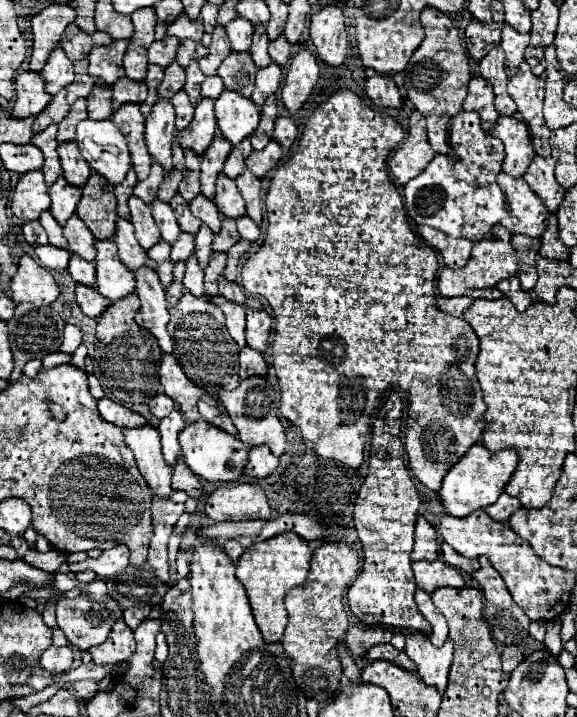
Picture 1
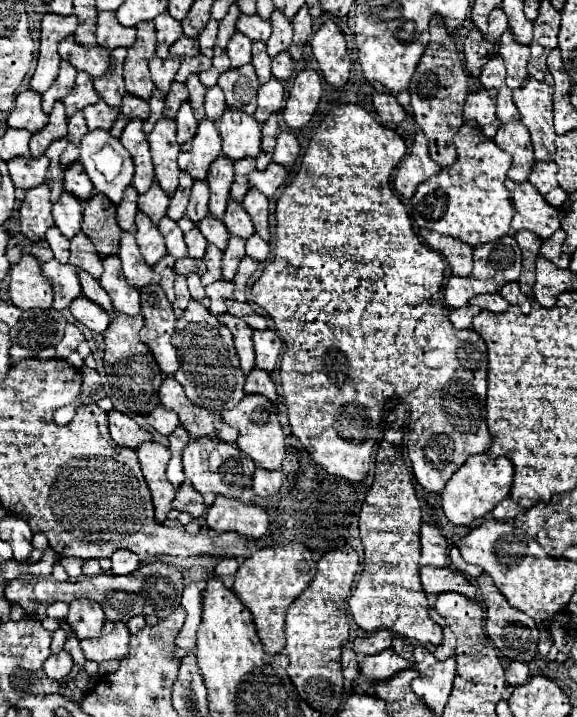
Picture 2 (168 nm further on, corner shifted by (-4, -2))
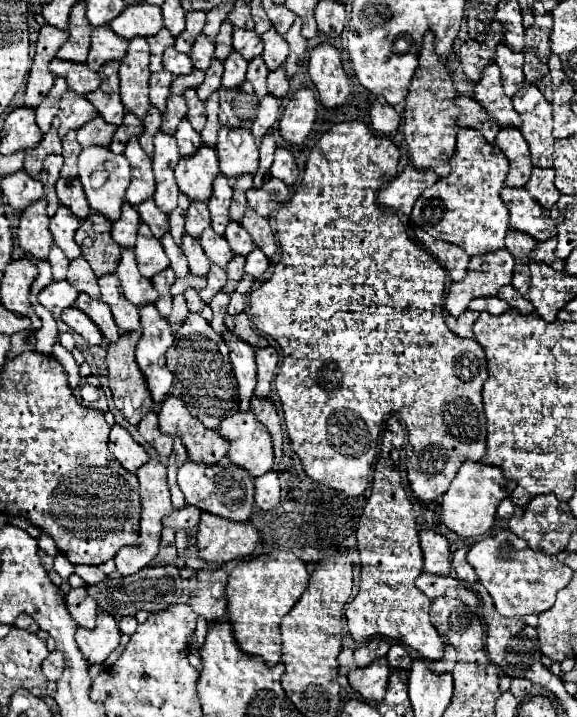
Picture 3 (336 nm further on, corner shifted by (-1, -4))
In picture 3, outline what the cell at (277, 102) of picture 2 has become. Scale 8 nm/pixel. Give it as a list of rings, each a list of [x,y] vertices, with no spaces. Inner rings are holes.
[[[266,95],[266,99],[260,101],[260,107],[258,107],[258,117],[252,125],[252,135],[256,141],[260,141],[278,121],[278,115],[280,115],[280,103],[276,97],[272,95]]]

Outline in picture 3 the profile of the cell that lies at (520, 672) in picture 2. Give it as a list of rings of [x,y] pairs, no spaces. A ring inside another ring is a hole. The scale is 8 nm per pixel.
[[[512,679],[512,685],[510,685],[510,693],[516,695],[518,699],[524,699],[532,689],[532,683],[528,683],[528,679]]]

